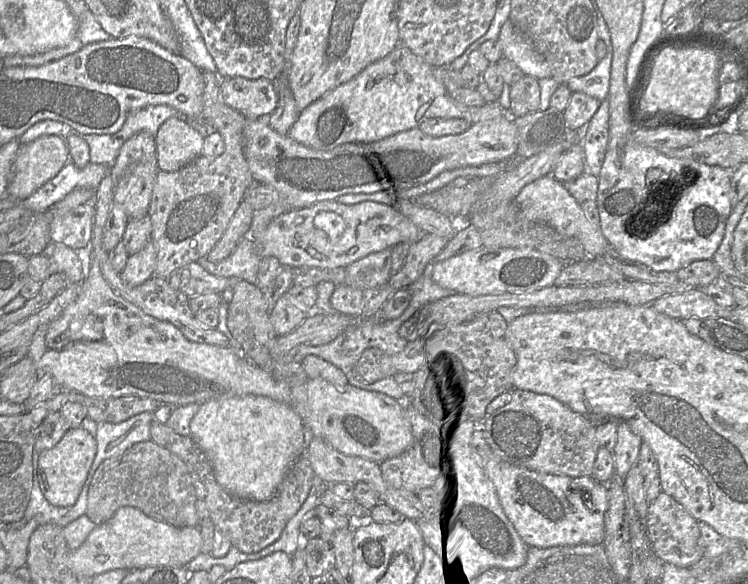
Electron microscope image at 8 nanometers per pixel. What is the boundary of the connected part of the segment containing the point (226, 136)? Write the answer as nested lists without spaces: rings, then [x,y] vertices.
[[[202,71],[202,74],[204,80],[202,121],[211,130],[221,134],[224,140],[224,151],[216,157],[201,154],[178,170],[170,172],[158,170],[156,173],[148,210],[152,225],[151,241],[156,249],[153,275],[165,279],[177,268],[206,257],[224,233],[247,188],[252,183],[252,174],[244,155],[245,118],[223,102],[219,89],[220,77],[217,73]]]

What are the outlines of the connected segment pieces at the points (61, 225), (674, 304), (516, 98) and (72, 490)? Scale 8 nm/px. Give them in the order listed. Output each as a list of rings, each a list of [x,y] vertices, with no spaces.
[[[92,203],[82,204],[56,217],[50,224],[50,242],[62,243],[80,252],[90,243],[94,217]]]
[[[700,288],[661,297],[651,305],[657,312],[680,320],[687,318],[732,319],[731,308],[718,305]]]
[[[523,76],[510,89],[509,113],[513,118],[539,111],[540,87],[538,79]]]
[[[71,428],[51,449],[38,458],[38,483],[45,499],[57,507],[72,506],[77,501],[97,452],[95,438],[85,429]]]

